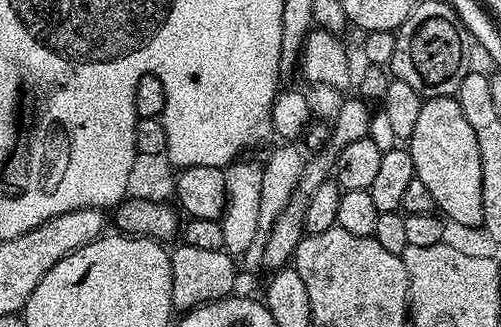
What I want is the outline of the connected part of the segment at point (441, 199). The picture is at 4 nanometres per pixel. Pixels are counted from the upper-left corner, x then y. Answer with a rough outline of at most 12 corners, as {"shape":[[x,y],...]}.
{"shape":[[455,96],[421,103],[406,147],[435,211],[479,229],[482,157]]}

